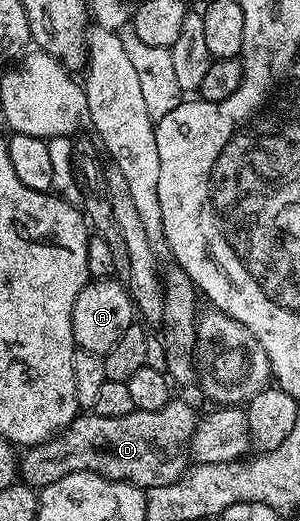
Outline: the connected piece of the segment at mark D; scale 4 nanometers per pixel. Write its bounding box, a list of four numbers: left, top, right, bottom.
[18,400,198,488]

